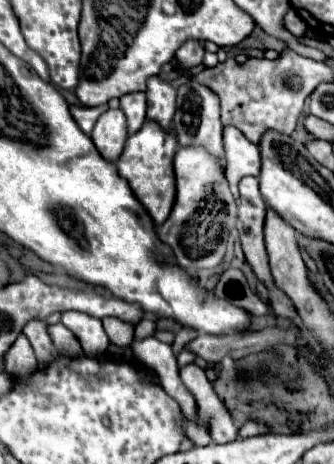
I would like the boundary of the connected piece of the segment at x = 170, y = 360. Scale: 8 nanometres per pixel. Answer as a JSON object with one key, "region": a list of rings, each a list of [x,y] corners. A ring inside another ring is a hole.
{"region":[[[144,338],[144,340],[132,340],[132,354],[136,360],[144,362],[148,368],[158,372],[162,386],[166,392],[180,404],[184,412],[184,426],[186,434],[196,434],[198,432],[198,406],[194,396],[186,390],[178,376],[178,364],[176,364],[176,354],[172,352],[172,346],[162,344],[156,338]]]}

